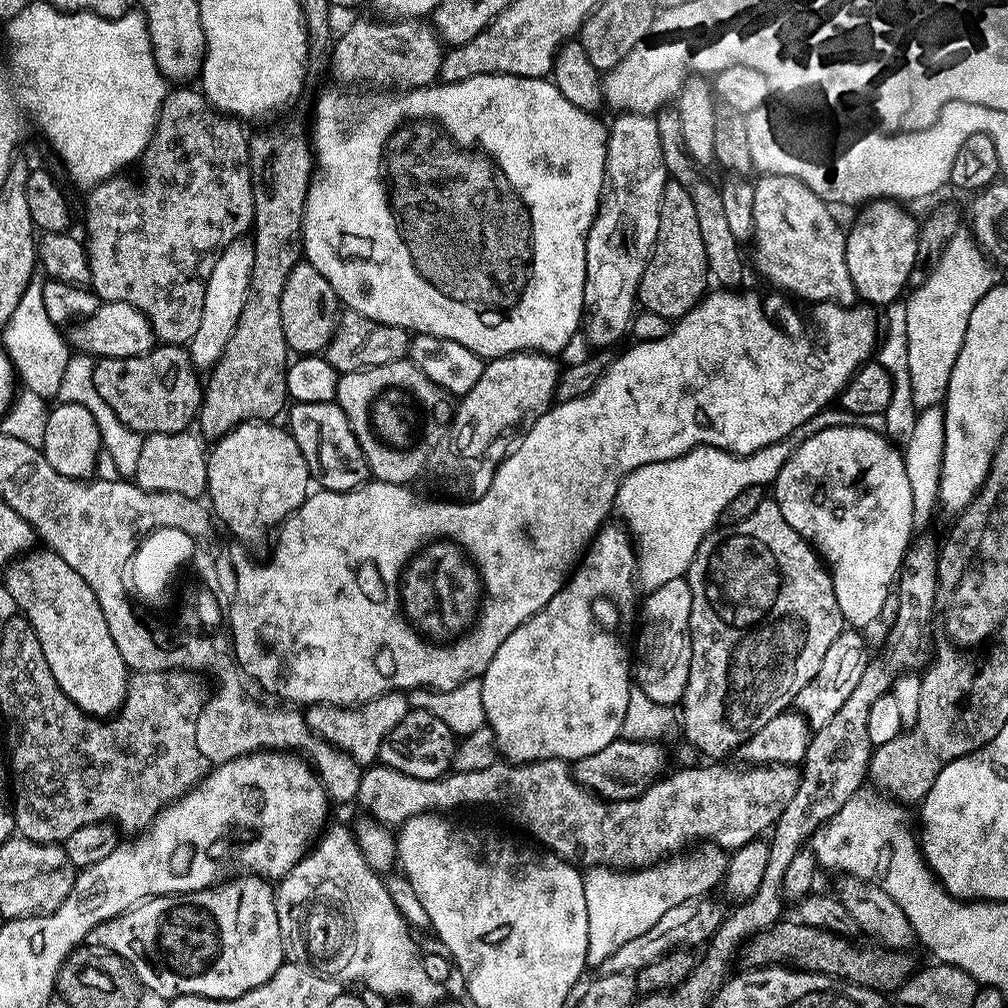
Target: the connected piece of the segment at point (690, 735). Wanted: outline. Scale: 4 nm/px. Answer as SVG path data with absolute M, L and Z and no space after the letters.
M765 498L746 518L746 522L717 527L709 532L694 554L686 579L690 586L690 678L678 716L684 719L684 736L708 758L728 758L770 718L789 711L800 690L815 675L826 650L841 632L846 621L838 610L831 571L815 548L803 540L782 518L782 510L774 498Z

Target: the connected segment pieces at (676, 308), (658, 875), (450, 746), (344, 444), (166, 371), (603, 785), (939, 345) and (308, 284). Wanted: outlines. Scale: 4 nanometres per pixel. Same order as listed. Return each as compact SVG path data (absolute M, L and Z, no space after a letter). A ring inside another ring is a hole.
M669 179L662 190L656 244L652 247L652 256L642 274L638 293L639 307L675 322L704 299L709 287L707 284L710 284L710 277L706 266L706 250L702 246L694 201L690 199L686 186Z
M696 846L687 854L677 854L661 863L653 864L651 868L613 870L603 866L589 867L583 873L588 919L588 964L603 965L604 960L610 958L614 950L618 950L618 946L630 942L630 938L638 938L638 934L646 934L646 930L650 930L650 926L654 926L654 922L658 922L658 918L662 918L666 910L674 910L674 906L687 900L707 897L711 893L708 891L723 881L728 862L729 857L725 849L715 846Z
M413 708L398 726L394 726L394 730L390 730L390 734L386 734L378 760L383 767L410 774L410 778L439 780L441 776L449 775L457 743L456 733L442 722L442 718L434 718L434 714L426 710Z
M302 402L293 403L287 409L287 431L292 443L298 446L300 459L306 462L309 473L316 474L320 468L321 489L329 492L349 492L362 484L369 483L368 463L350 430L346 414L335 402ZM292 408L292 409L291 409Z
M160 344L141 356L106 356L92 366L94 390L102 394L102 402L118 414L127 428L144 436L186 432L193 427L202 399L202 380L196 375L187 351L174 344Z
M617 738L610 746L575 761L574 775L581 788L601 796L603 800L632 800L640 796L665 771L663 743L654 740Z
M961 230L946 242L946 250L942 250L942 258L938 258L938 266L934 266L925 284L911 289L906 300L906 323L911 393L917 409L943 405L954 362L958 362L966 338L970 314L998 282L995 271L997 269L971 235Z
M296 264L286 278L286 286L282 286L282 334L286 334L289 349L296 354L323 353L334 334L341 308L330 282L312 264Z

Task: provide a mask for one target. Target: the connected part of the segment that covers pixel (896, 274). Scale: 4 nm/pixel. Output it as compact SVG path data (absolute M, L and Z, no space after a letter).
M873 200L859 209L856 225L845 235L846 270L850 270L850 282L854 282L857 297L869 306L887 306L905 295L908 275L918 254L918 222L895 200Z

